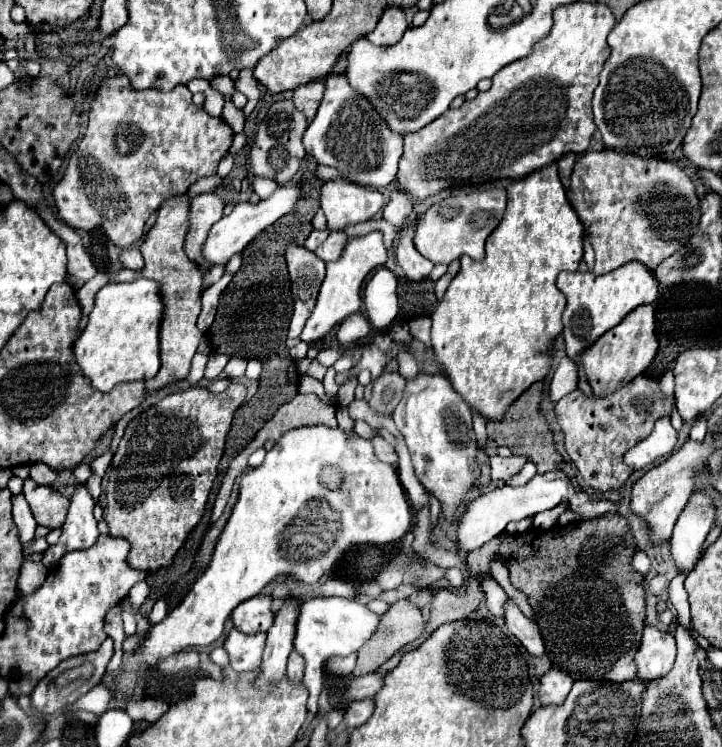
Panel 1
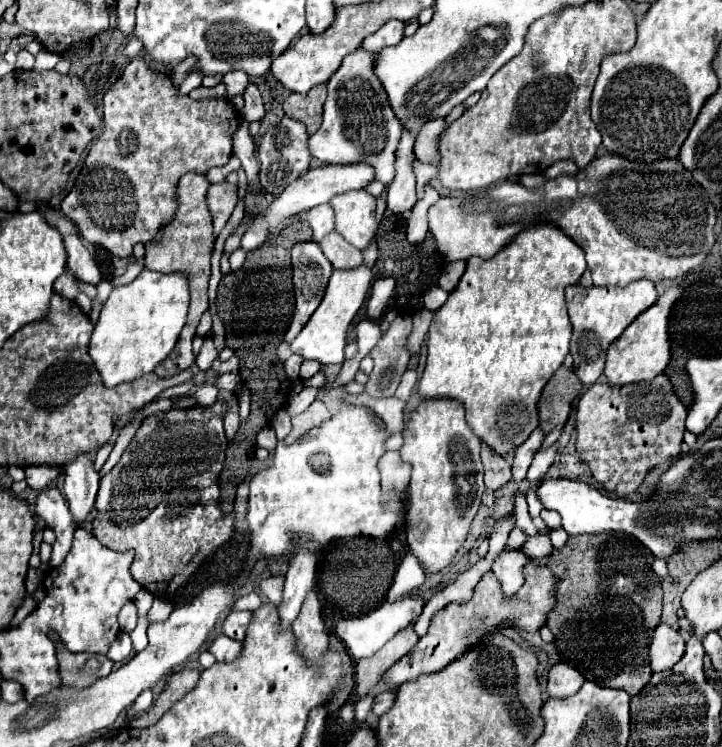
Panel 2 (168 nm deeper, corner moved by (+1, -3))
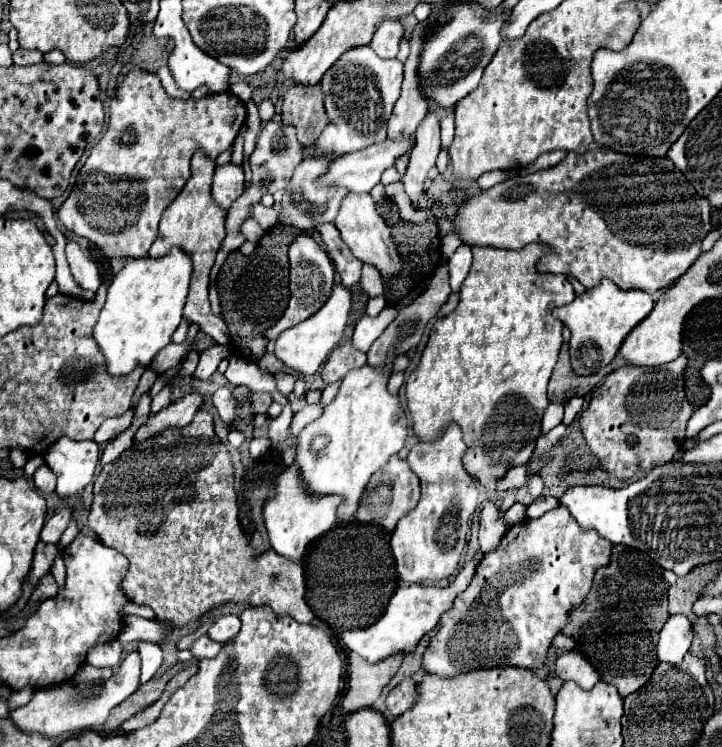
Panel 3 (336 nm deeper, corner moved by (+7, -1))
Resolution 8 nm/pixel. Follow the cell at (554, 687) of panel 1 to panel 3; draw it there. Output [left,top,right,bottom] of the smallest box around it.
[556,652,600,690]

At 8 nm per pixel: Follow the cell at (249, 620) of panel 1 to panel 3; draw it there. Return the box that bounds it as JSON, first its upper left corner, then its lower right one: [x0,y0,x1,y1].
[208,614,240,642]

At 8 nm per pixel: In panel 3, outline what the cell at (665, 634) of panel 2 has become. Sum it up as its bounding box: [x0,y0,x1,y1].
[658,614,694,664]

